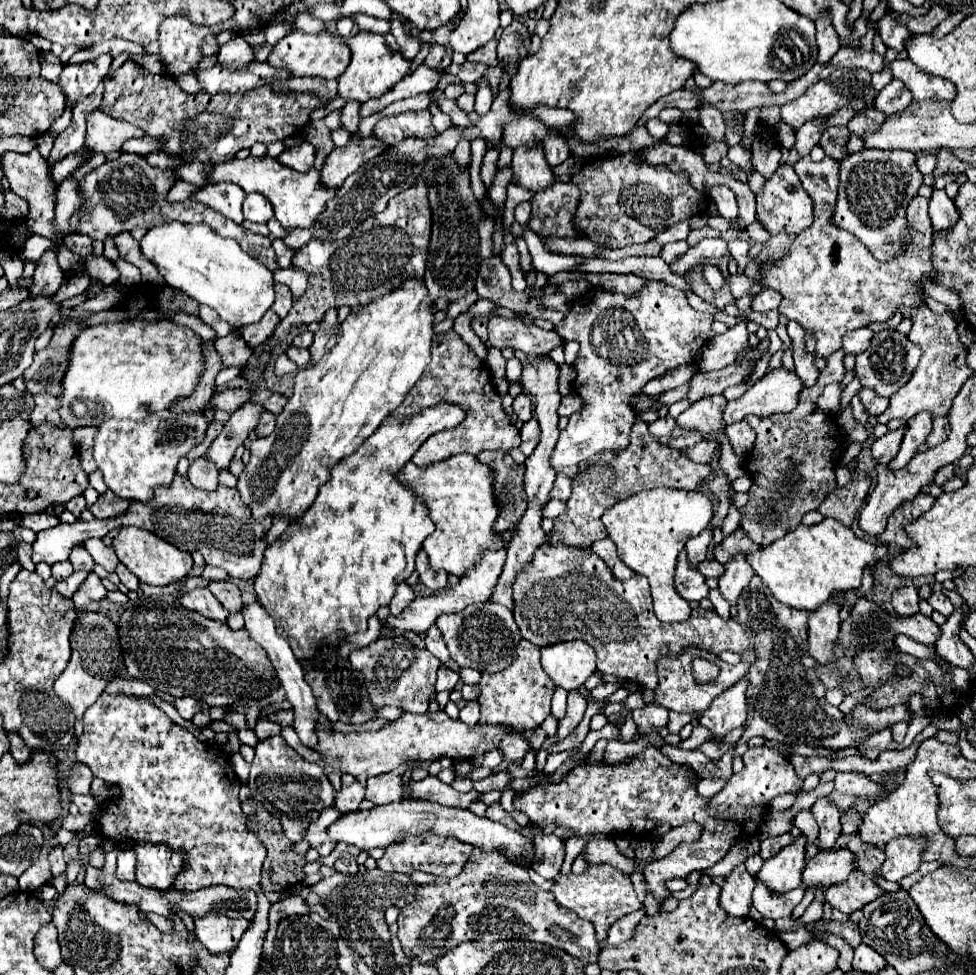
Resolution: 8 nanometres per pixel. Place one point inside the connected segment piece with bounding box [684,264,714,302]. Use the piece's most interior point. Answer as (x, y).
(695, 278)

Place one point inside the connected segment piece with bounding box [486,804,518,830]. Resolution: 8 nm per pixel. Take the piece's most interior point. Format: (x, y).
(497, 813)

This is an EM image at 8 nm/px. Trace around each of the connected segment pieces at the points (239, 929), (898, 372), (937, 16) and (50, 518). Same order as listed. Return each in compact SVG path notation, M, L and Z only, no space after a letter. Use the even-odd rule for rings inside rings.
M208 912L202 918L194 920L194 934L196 938L212 952L232 952L242 938L244 930L248 928L248 920L244 918L226 918L216 912Z
M882 330L876 332L876 340L872 340L872 346L856 356L856 376L864 388L874 390L878 396L890 398L902 386L908 384L912 372L916 370L918 360L920 360L920 348L916 348L916 344L912 344L906 336L902 336L896 330Z
M936 4L936 6L932 6L932 10L926 16L918 16L918 18L912 18L912 16L906 16L906 14L896 14L896 12L890 12L890 14L900 18L910 28L912 34L924 34L924 32L932 32L942 20L946 20L950 16L950 10L940 8Z
M46 512L38 514L25 514L20 518L20 526L29 528L35 533L53 528L60 523L57 516L49 515Z

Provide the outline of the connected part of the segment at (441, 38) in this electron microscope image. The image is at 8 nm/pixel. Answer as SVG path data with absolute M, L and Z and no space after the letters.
M447 23L443 26L438 27L434 30L434 37L429 41L429 43L432 45L434 43L437 43L442 46L446 46L449 40L449 36L451 34L452 28L450 23Z

